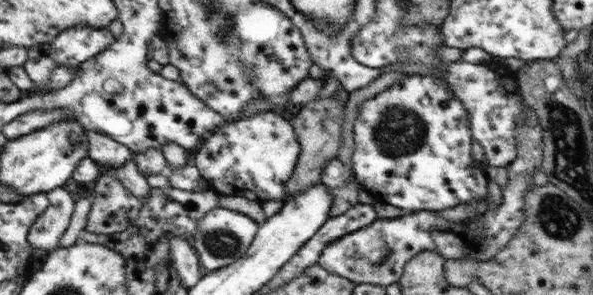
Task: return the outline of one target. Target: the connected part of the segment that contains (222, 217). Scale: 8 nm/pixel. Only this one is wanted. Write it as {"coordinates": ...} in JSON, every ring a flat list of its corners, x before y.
{"coordinates":[[215,208,208,211,199,222,199,231,194,242,206,272,218,271,242,260,251,249,261,226,255,218,239,210]]}

